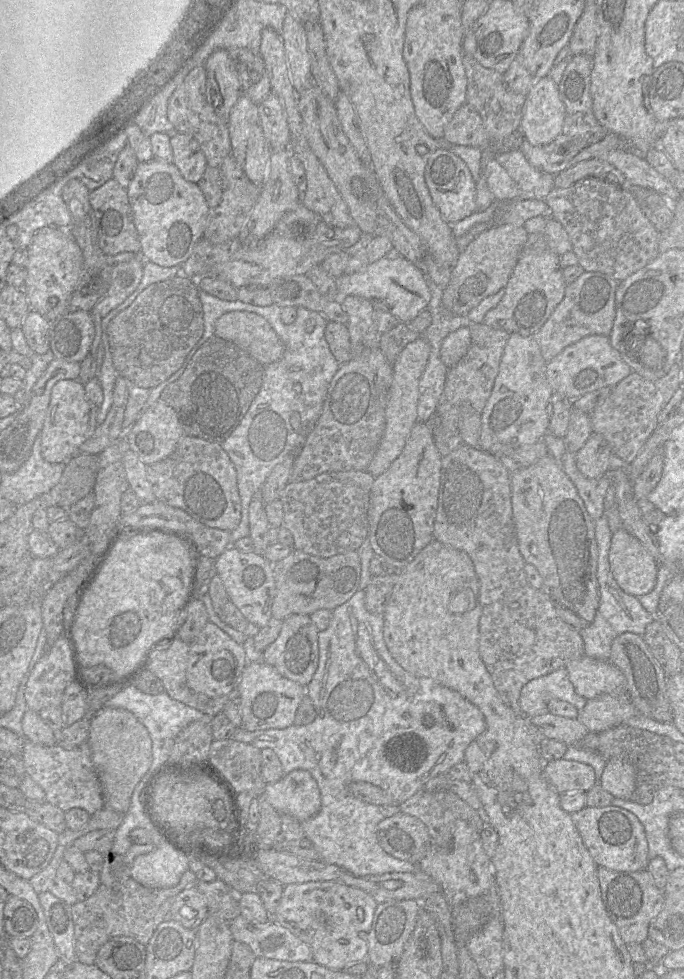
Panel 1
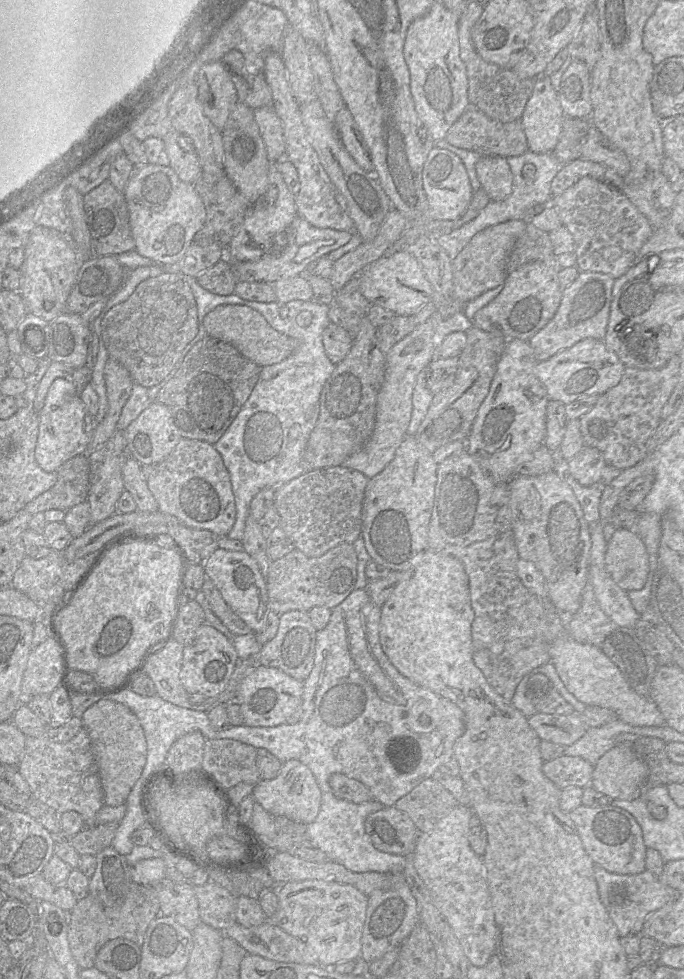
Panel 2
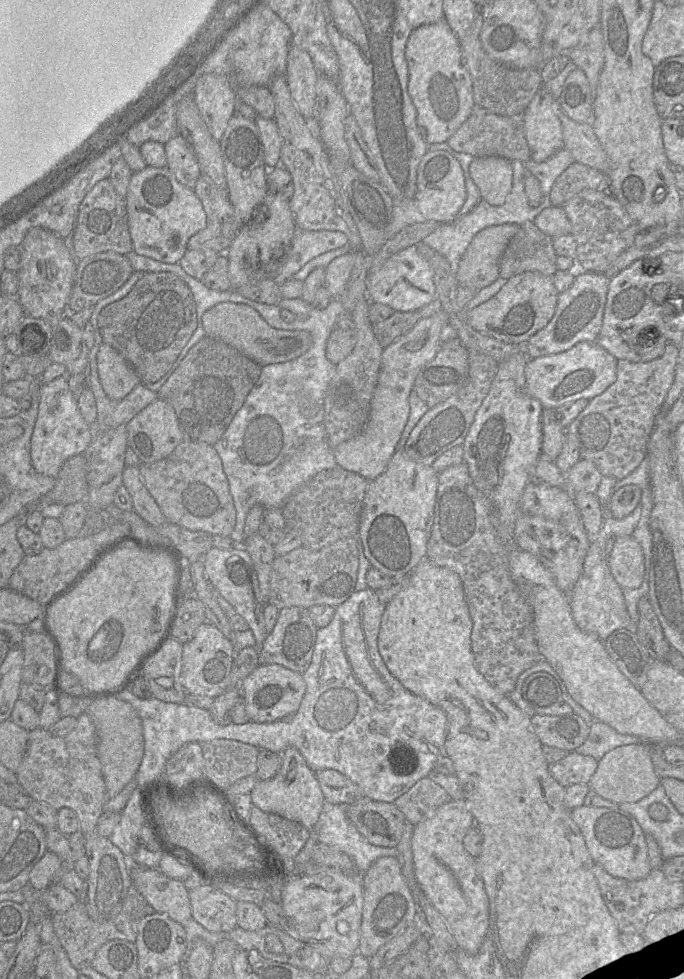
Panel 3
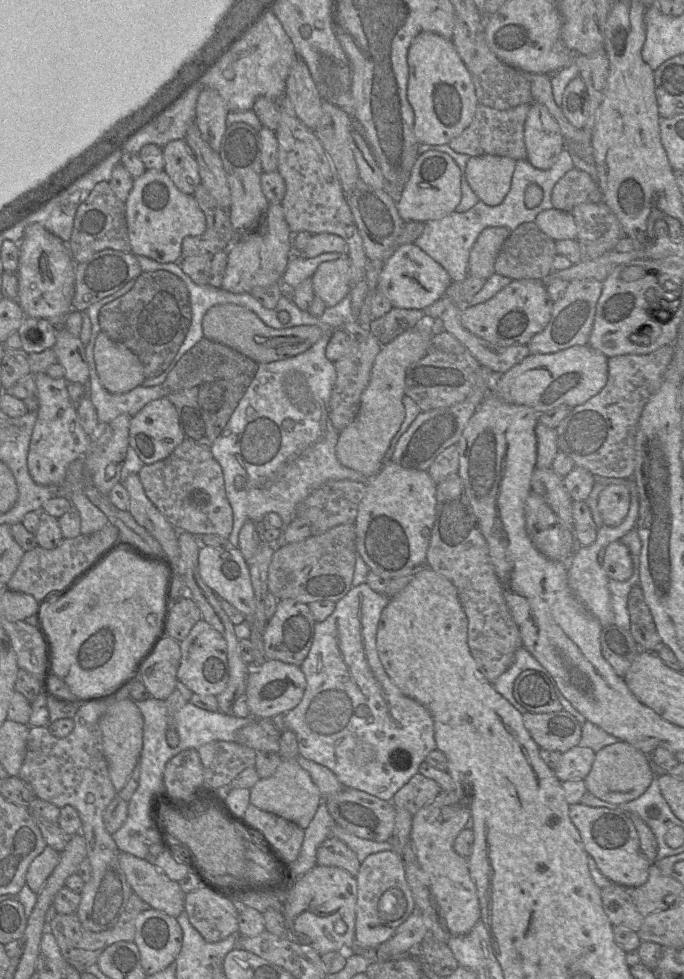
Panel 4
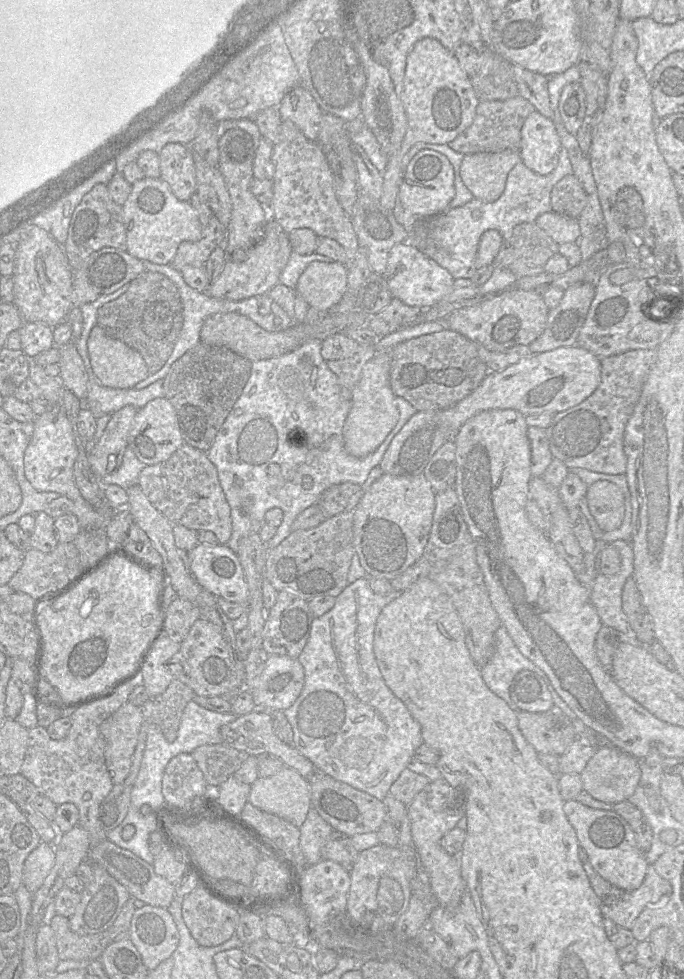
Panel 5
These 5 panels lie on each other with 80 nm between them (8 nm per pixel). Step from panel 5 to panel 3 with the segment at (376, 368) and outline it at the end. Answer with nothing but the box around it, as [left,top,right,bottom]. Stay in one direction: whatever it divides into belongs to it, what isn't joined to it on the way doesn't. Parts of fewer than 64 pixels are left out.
[334,310,449,481]

